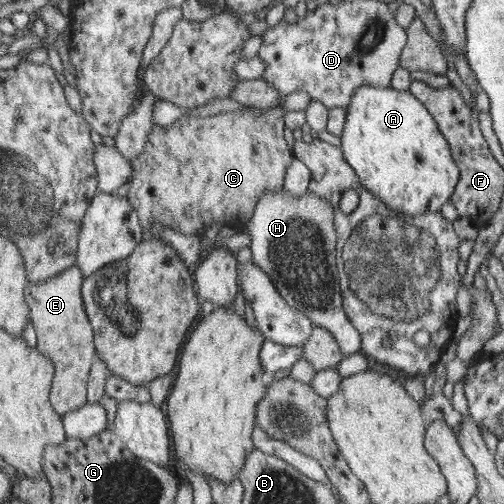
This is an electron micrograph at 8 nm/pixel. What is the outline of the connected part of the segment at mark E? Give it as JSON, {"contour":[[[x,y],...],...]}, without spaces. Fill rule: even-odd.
{"contour":[[[76,265],[62,271],[60,275],[45,280],[42,284],[30,283],[25,288],[26,300],[32,309],[30,320],[39,337],[39,345],[46,351],[46,356],[58,363],[58,376],[53,390],[54,408],[63,415],[82,408],[88,402],[89,372],[98,362],[97,337],[86,312],[81,286],[86,275]]]}

